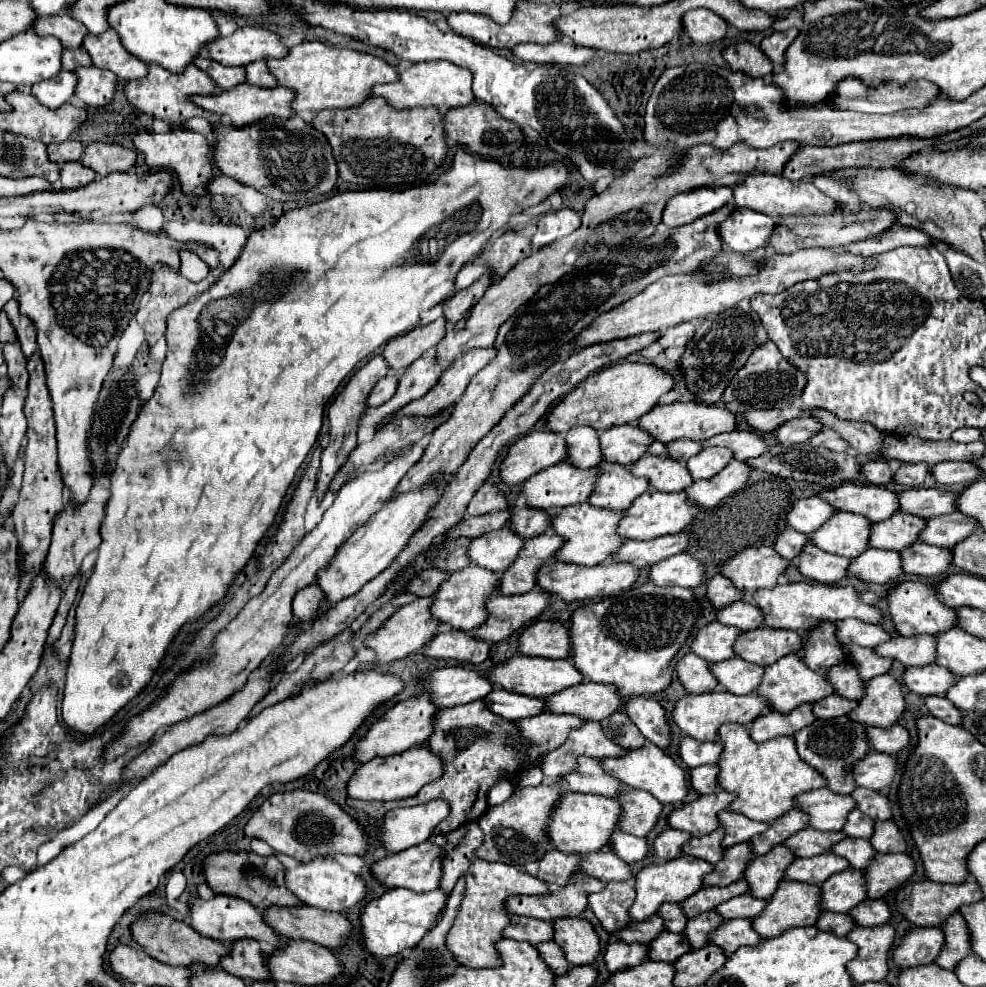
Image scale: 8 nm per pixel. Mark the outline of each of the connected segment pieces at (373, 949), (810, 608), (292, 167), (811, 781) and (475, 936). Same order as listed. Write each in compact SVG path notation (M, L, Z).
M399 887L399 889L387 891L379 899L369 901L361 911L365 951L375 957L389 957L415 947L415 943L419 943L419 939L423 939L423 935L435 925L445 905L447 905L447 893L443 889L415 893L411 889Z
M815 581L787 583L787 585L777 585L773 589L759 589L753 593L753 601L765 613L765 625L775 629L809 631L823 621L843 621L849 617L863 619L865 623L879 623L883 619L883 611L879 607L863 603L861 593L857 593L853 587L835 587Z
M295 115L295 119L263 119L263 123L251 123L245 127L235 125L221 125L213 127L219 133L219 141L213 147L213 161L217 163L219 171L227 177L233 177L253 189L263 191L265 195L273 197L275 201L297 201L297 203L313 203L317 197L327 195L339 177L337 163L333 159L331 145L321 131L315 131L311 123Z
M727 723L719 729L719 739L723 743L719 787L737 795L737 801L731 803L729 809L739 811L749 819L771 823L797 807L797 795L827 785L825 777L799 757L793 737L775 737L767 743L755 743L747 725Z
M475 859L467 869L467 891L463 903L459 907L459 915L447 935L447 947L457 955L459 963L473 969L487 969L499 967L501 955L495 949L495 943L503 939L503 929L509 925L509 911L505 903L511 895L547 895L547 883L541 879L517 869L515 865L505 863L489 863Z

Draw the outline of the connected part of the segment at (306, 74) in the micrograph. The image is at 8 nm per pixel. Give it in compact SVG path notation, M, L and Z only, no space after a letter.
M319 41L301 43L289 49L289 55L283 59L267 59L267 65L271 71L275 71L279 85L299 91L299 99L295 99L297 113L319 113L323 109L357 109L371 97L373 85L393 83L399 79L399 71L381 57L357 53L355 49L347 47L329 47Z

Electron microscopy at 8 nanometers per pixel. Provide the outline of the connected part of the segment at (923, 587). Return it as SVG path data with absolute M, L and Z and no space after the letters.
M905 581L899 583L891 593L889 593L889 617L895 623L895 629L909 637L909 635L919 635L919 633L929 633L929 635L939 635L951 627L957 625L957 613L953 607L947 607L937 599L935 587L921 583L921 581Z

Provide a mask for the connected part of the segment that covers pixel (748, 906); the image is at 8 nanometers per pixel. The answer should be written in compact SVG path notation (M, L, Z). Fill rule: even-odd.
M745 893L745 895L739 895L735 899L729 899L727 903L721 903L717 907L717 911L721 911L721 915L725 919L737 919L737 917L753 919L765 909L767 903L769 903L767 899L757 899L751 893Z

